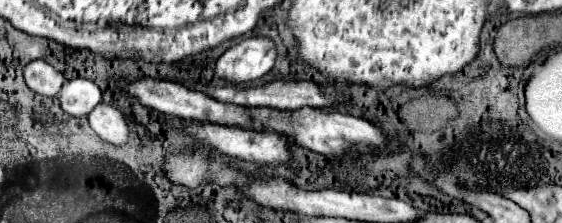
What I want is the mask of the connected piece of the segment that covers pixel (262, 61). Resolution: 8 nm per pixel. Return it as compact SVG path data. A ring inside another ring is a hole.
M252 37L232 45L218 61L214 77L240 85L266 75L276 61L276 47L266 37Z

